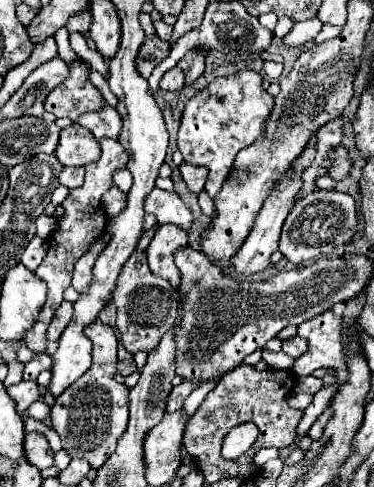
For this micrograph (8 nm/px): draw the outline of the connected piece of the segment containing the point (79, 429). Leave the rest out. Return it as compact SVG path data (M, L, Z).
M94 319L94 323L84 327L84 335L88 335L88 339L94 343L92 367L56 399L50 419L54 431L62 439L62 447L70 453L70 457L82 457L92 465L92 469L100 469L116 449L118 437L126 431L128 387L114 379L118 373L116 371L118 343L114 329L104 325L100 319Z

